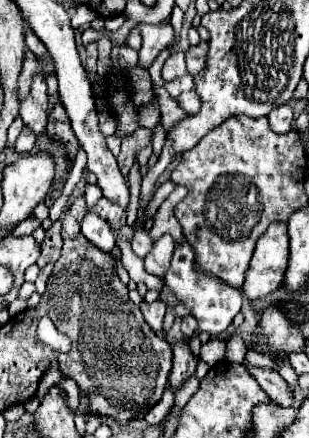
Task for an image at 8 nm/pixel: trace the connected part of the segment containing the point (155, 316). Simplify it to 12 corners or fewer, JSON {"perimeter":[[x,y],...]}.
{"perimeter":[[142,301],[146,323],[162,335],[162,321],[166,313],[164,301]]}

